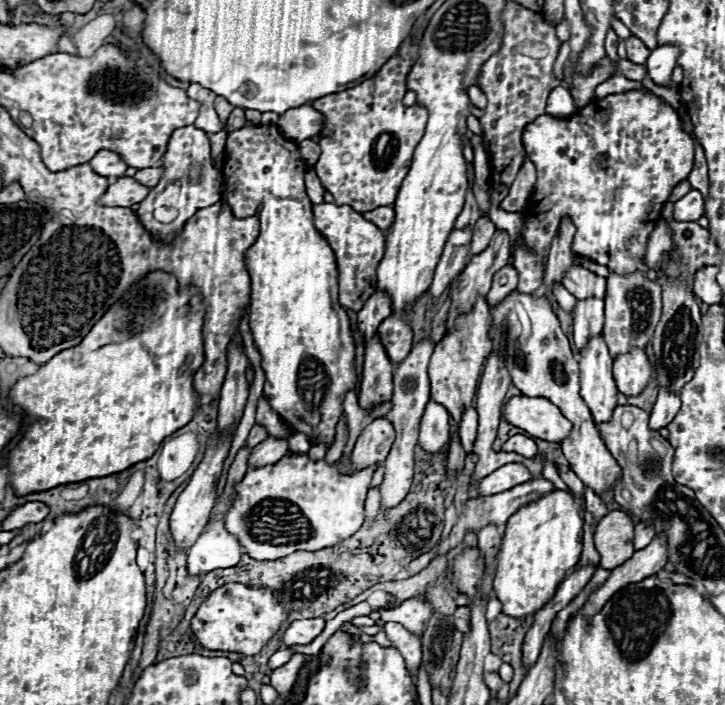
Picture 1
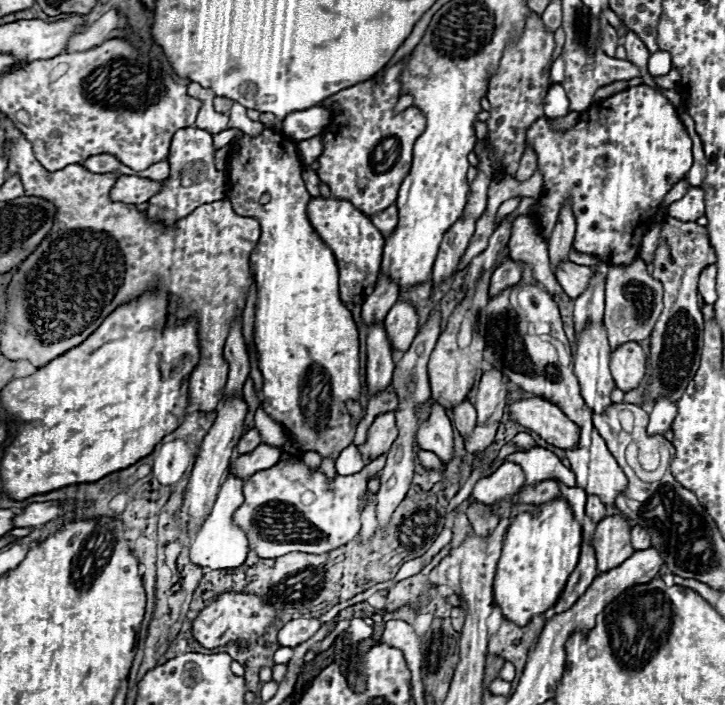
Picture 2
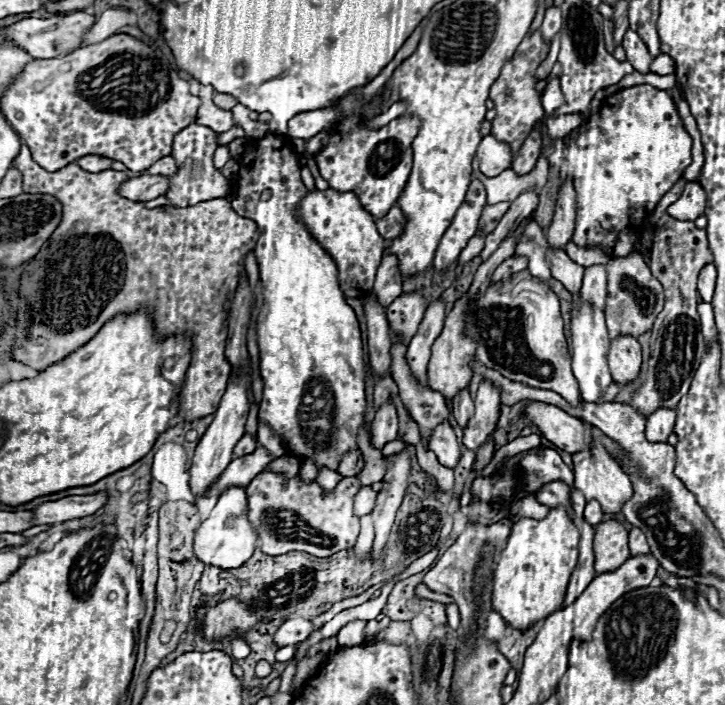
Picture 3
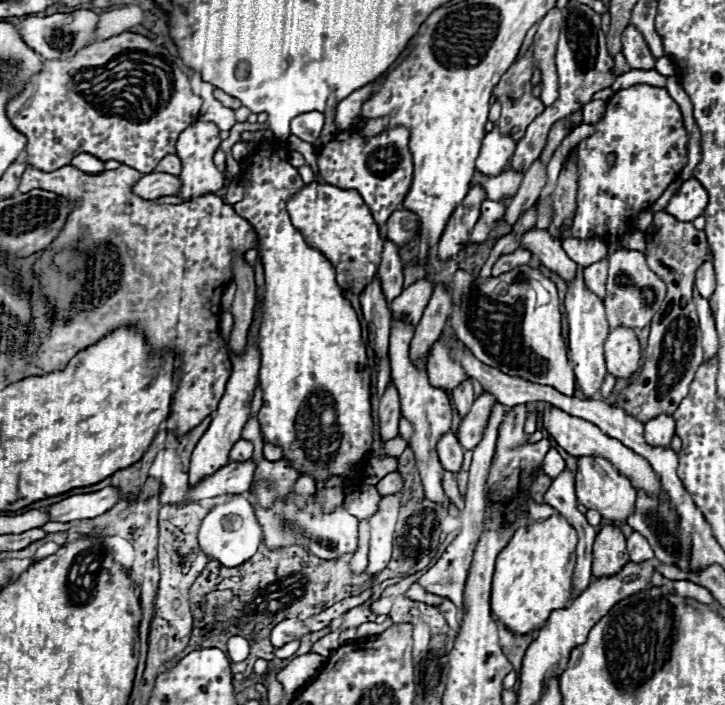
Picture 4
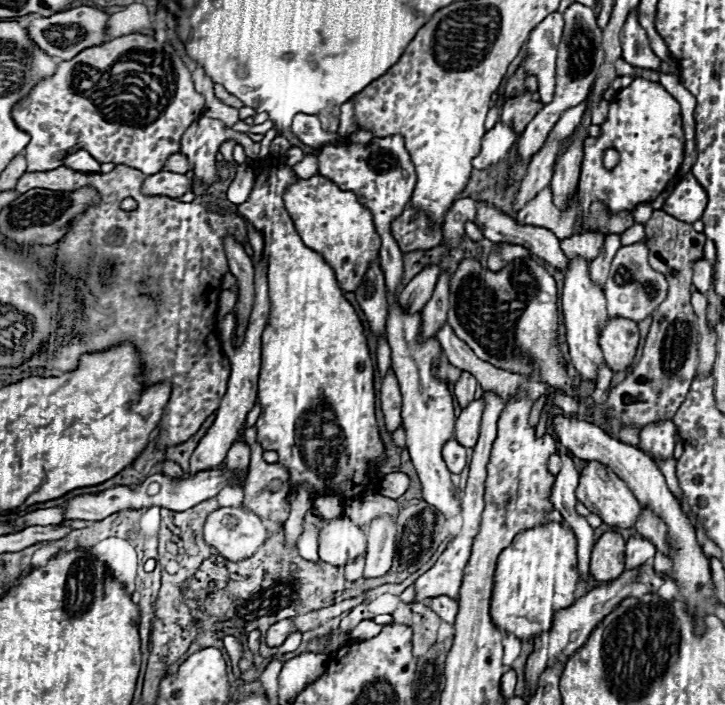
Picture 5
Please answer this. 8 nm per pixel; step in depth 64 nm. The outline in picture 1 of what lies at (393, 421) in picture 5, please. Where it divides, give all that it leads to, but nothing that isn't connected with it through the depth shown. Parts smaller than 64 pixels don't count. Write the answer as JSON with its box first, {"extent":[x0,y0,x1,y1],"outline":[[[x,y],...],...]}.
{"extent":[348,418,394,474],"outline":[[[376,418],[372,424],[368,424],[358,436],[356,446],[348,458],[352,464],[352,472],[348,474],[356,474],[364,468],[384,462],[394,442],[394,436],[394,428],[386,418]]]}

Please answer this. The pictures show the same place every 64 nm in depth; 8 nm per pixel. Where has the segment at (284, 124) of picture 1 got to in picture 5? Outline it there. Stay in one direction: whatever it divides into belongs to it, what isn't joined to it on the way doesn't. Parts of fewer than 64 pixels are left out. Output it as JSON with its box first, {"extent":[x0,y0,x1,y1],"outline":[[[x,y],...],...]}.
{"extent":[292,114,338,148],"outline":[[[296,114],[292,122],[292,132],[302,144],[312,148],[322,148],[338,140],[338,134],[330,134],[322,130],[320,118],[316,114]]]}

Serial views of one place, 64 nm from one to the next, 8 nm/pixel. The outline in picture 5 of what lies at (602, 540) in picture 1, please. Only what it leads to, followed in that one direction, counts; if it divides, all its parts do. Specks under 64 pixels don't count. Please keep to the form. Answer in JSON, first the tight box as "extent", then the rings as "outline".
{"extent":[590,532,624,582],"outline":[[[604,532],[592,550],[590,572],[600,582],[610,582],[624,572],[624,538],[618,532]]]}

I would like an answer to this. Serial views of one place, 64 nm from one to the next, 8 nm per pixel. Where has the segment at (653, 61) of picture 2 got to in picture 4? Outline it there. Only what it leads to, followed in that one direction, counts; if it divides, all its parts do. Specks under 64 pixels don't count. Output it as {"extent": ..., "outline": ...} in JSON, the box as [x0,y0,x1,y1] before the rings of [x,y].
{"extent":[654,56,676,76],"outline":[[[668,56],[658,58],[654,70],[658,70],[662,76],[674,76],[674,74],[676,74],[676,66],[674,66],[674,62],[672,62]]]}

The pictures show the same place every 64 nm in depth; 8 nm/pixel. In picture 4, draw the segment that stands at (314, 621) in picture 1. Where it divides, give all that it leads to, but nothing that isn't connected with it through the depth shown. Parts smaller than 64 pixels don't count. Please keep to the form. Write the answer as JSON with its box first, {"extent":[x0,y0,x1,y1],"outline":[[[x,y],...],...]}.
{"extent":[270,618,308,648],"outline":[[[288,618],[288,620],[280,622],[280,624],[272,630],[270,640],[272,640],[272,646],[280,648],[280,646],[284,646],[284,644],[288,644],[288,642],[292,642],[292,640],[302,640],[306,634],[308,634],[308,628],[306,628],[306,624],[304,624],[302,620],[298,620],[298,618]]]}

